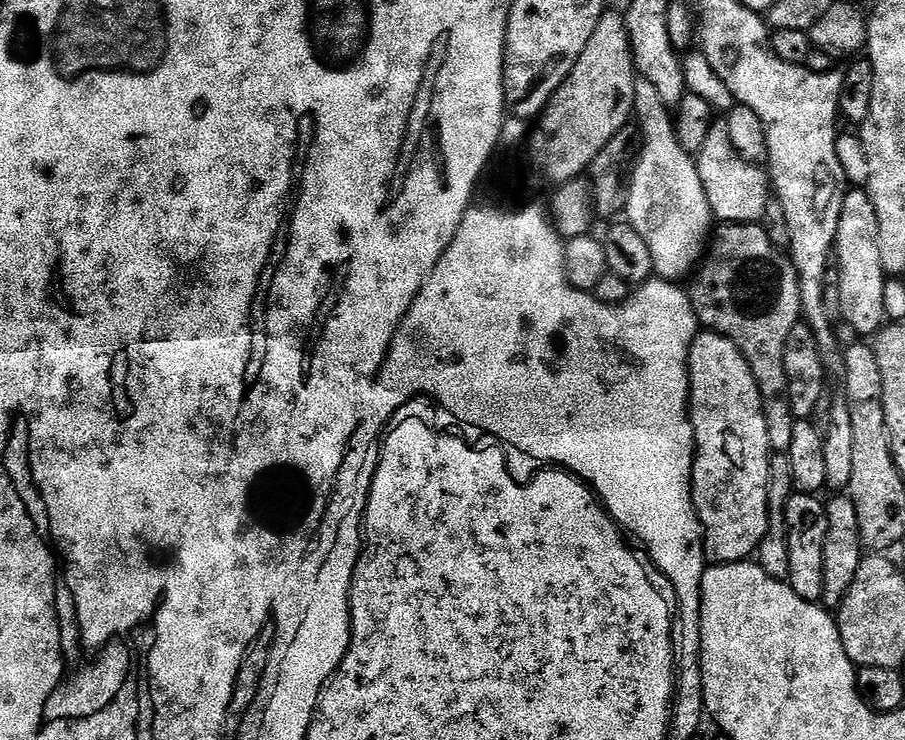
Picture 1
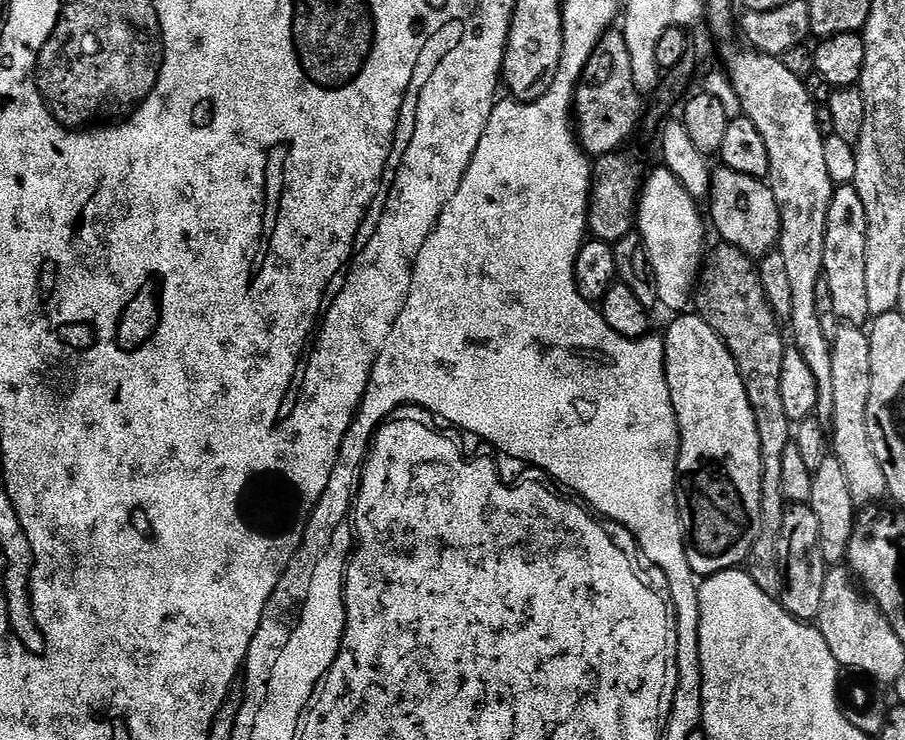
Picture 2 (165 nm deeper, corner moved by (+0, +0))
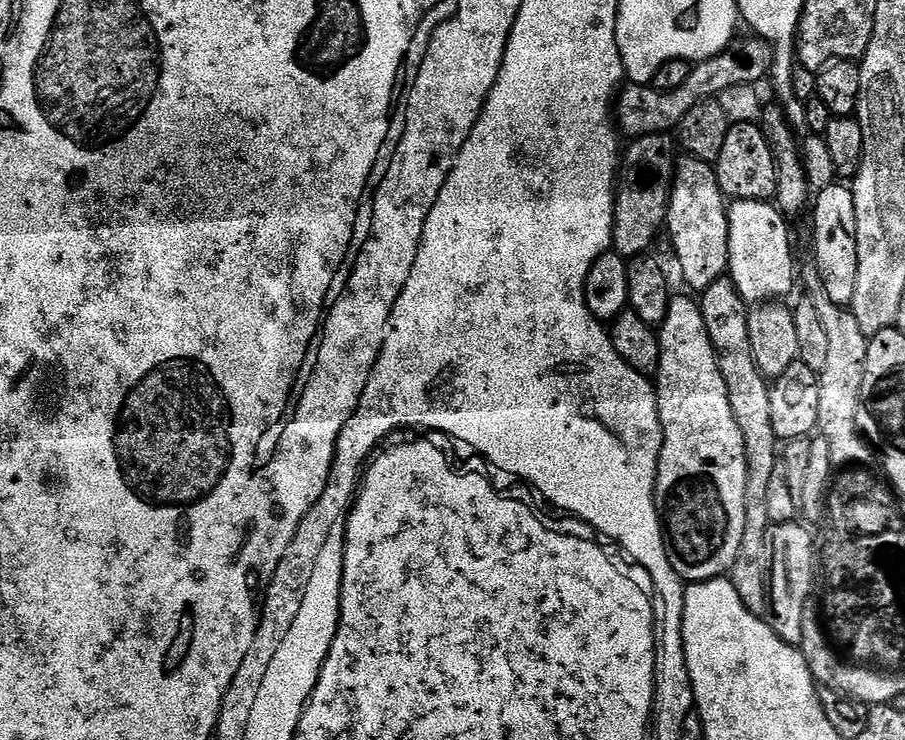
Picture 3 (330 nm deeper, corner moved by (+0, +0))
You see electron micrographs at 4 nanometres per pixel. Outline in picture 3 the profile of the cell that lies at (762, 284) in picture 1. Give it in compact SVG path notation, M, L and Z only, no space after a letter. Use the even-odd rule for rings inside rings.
M722 278L714 282L699 297L702 322L706 322L706 330L710 334L710 342L714 346L718 358L718 366L722 370L722 382L726 382L726 394L730 398L730 406L734 416L738 418L738 426L742 430L742 438L746 446L746 534L742 534L742 546L738 550L738 558L734 562L730 579L738 590L742 602L756 616L764 616L770 608L770 581L772 579L772 550L770 547L770 529L773 525L770 509L766 506L769 493L770 477L774 475L774 466L778 462L778 441L774 430L774 418L770 418L770 381L758 370L758 362L754 362L754 350L750 350L750 326L748 325L749 305L738 294L731 279Z

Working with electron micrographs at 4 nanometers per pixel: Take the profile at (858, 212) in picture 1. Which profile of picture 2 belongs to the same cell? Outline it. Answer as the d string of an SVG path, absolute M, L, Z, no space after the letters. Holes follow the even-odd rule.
M855 183L839 185L830 198L830 210L826 214L826 248L824 250L823 283L828 289L830 302L834 302L836 319L848 326L864 326L870 320L870 306L866 303L866 206L858 198Z

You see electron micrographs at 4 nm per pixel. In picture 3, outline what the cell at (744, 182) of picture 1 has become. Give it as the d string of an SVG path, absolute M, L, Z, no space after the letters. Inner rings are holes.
M733 200L728 204L728 270L732 285L749 305L776 302L788 298L792 287L798 284L798 268L792 257L792 236L788 233L789 221L775 203L767 200Z

